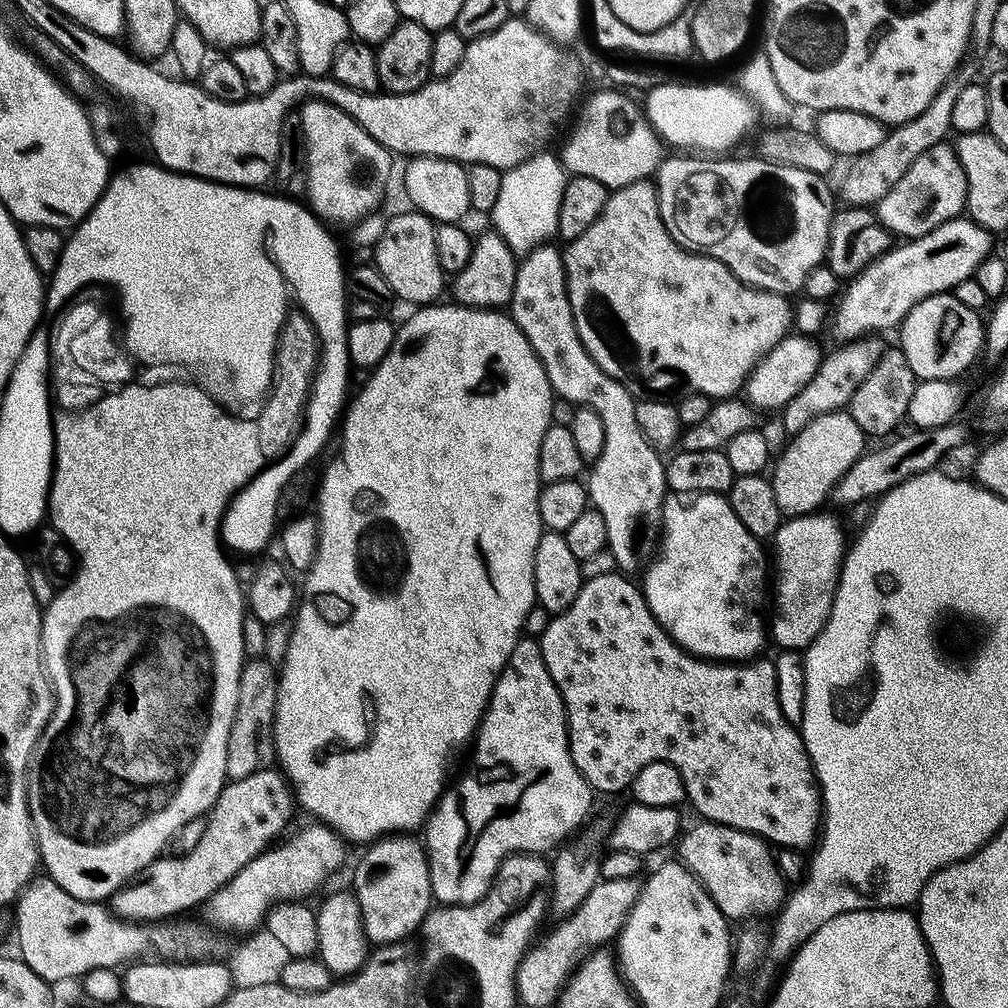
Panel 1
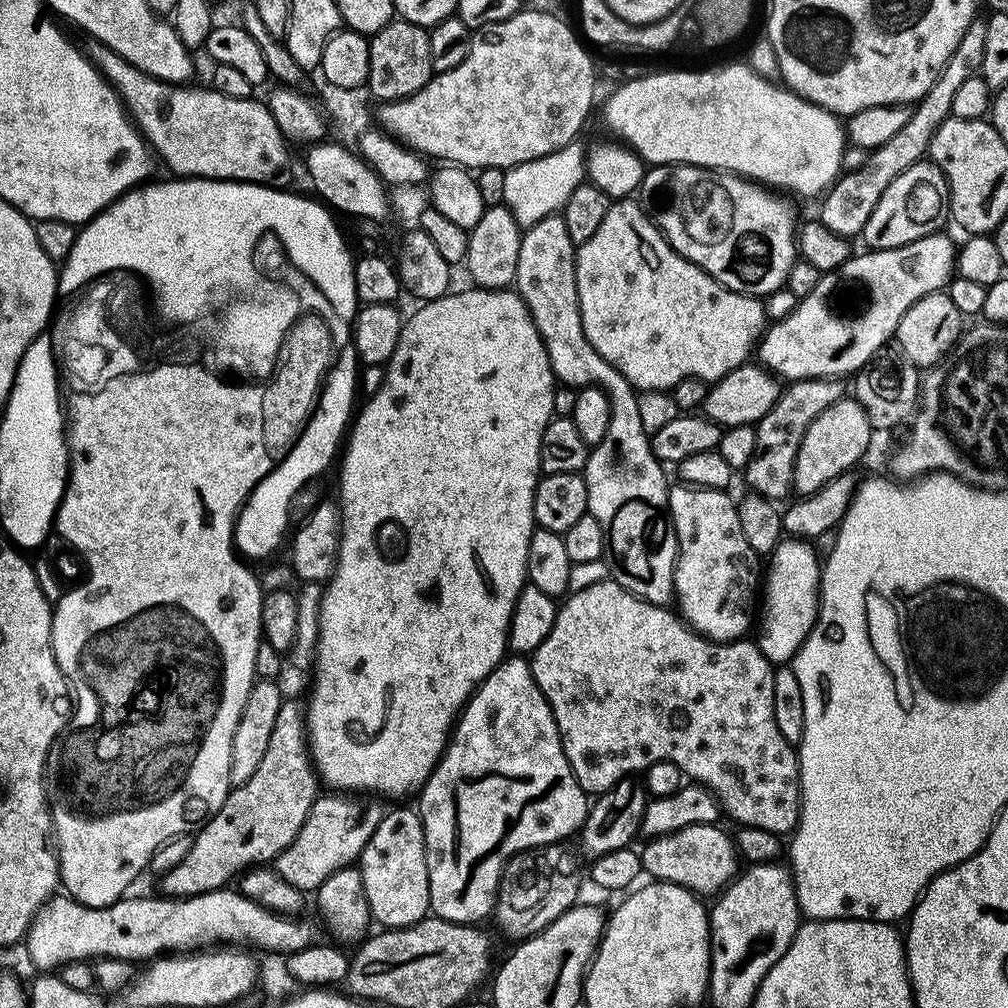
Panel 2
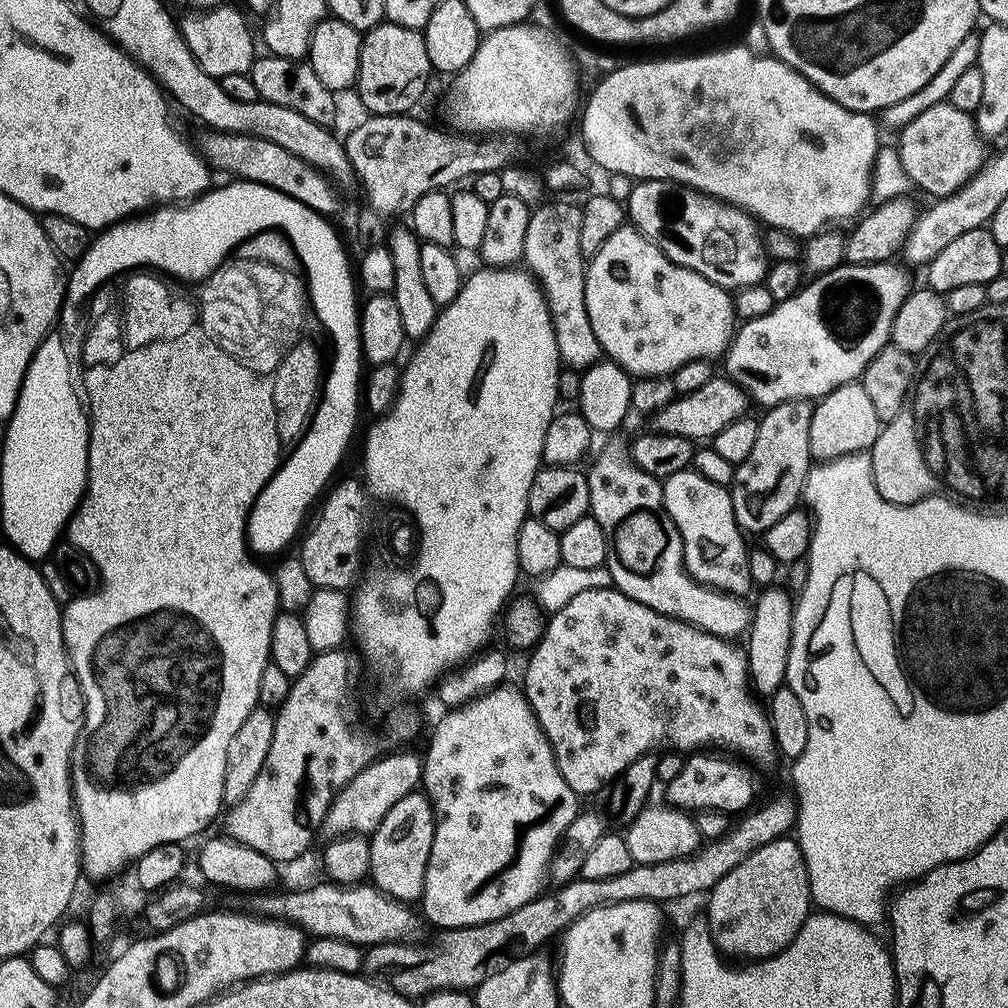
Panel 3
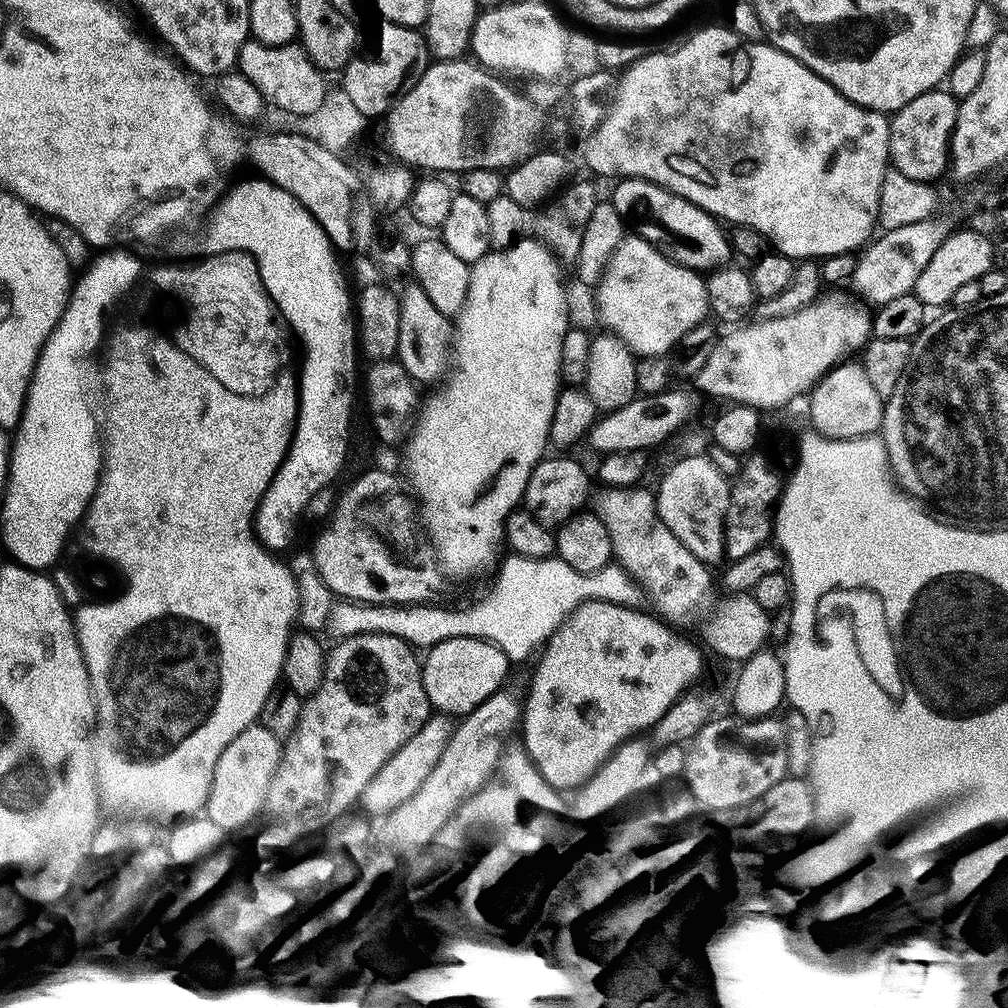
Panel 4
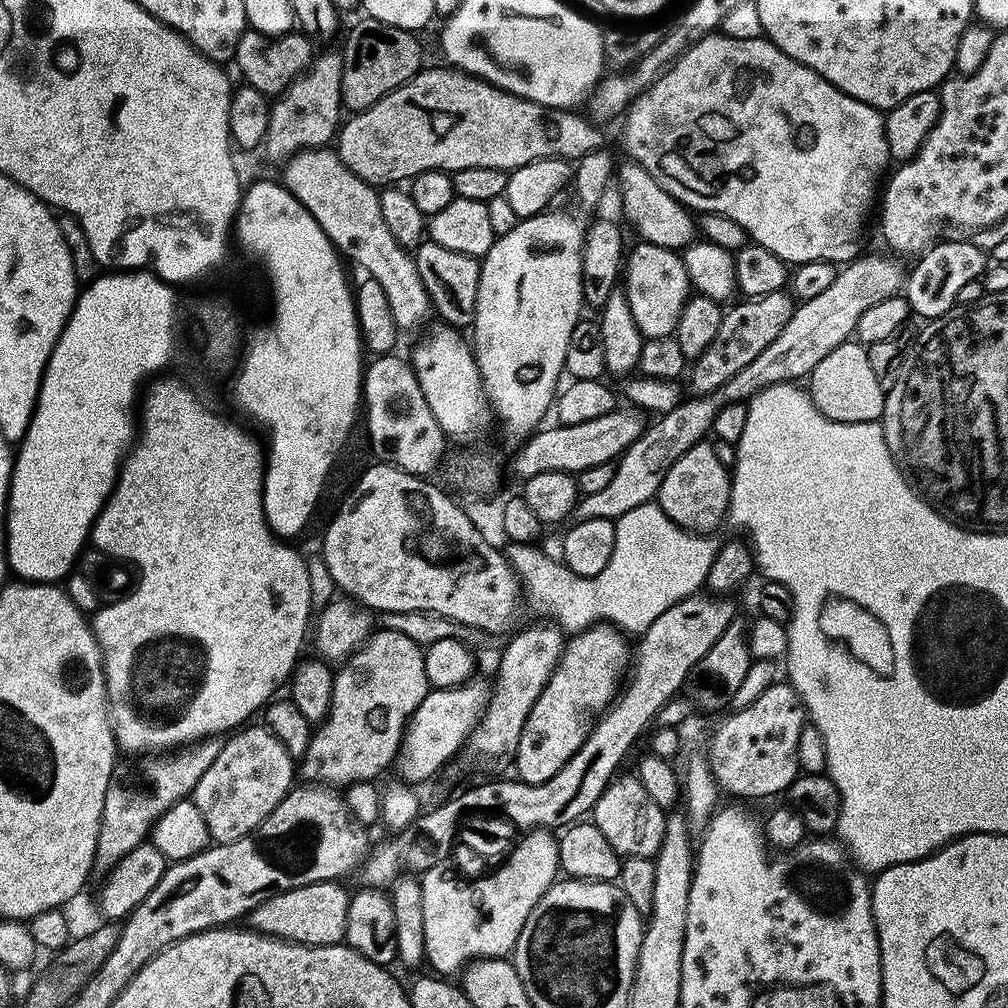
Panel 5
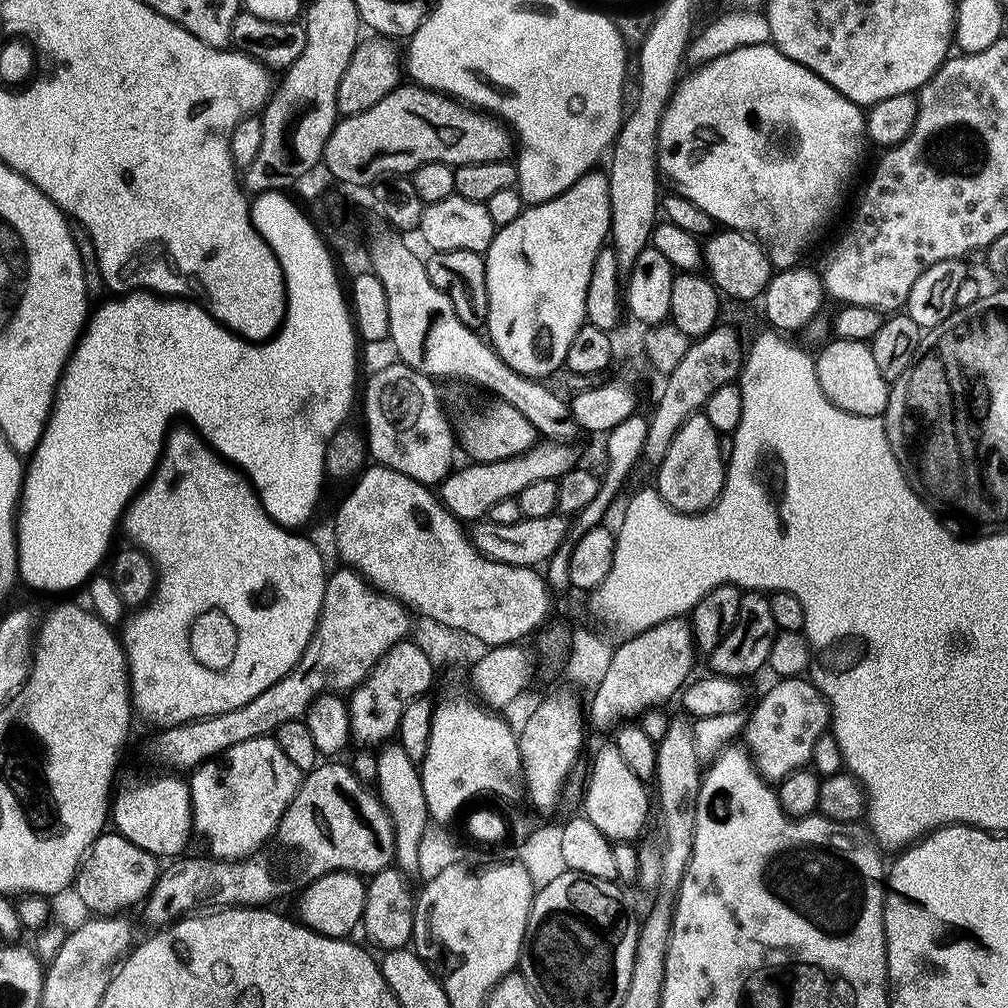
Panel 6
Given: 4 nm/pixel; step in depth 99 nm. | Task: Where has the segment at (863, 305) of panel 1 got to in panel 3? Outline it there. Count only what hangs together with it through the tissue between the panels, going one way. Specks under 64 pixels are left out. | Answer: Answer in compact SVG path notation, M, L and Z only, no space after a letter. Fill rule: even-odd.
M844 262L844 263L840 264L839 267L836 267L836 268L826 272L823 275L820 275L818 278L816 278L812 281L809 281L808 283L805 283L800 288L800 290L798 290L798 292L795 295L793 295L792 297L789 297L789 298L781 300L781 301L777 301L772 306L772 307L774 307L772 312L762 314L758 318L748 321L745 325L743 323L737 329L737 332L733 335L733 339L732 339L731 343L728 345L728 349L727 349L727 351L725 352L725 354L722 358L722 363L724 363L724 368L725 368L725 369L723 369L723 371L727 374L727 377L731 378L731 380L736 381L736 383L739 384L739 386L742 389L745 390L745 392L748 394L748 396L754 402L757 401L758 403L762 404L763 405L762 407L764 407L764 408L772 407L775 404L781 404L782 402L784 402L786 400L807 400L809 398L819 398L819 397L825 396L825 394L827 392L834 391L834 389L837 388L838 386L842 386L843 384L851 384L853 382L859 381L861 379L861 377L863 377L864 368L874 358L874 354L878 354L889 343L889 340L890 340L890 337L891 337L891 334L892 334L892 323L894 322L894 318L896 317L896 311L902 306L902 302L906 299L906 297L908 297L909 291L910 291L910 285L908 285L908 276L907 276L906 273L903 272L902 269L899 268L898 265L896 265L896 262L881 262L881 263L878 263L878 264L849 264L847 262ZM830 290L832 290L832 308L822 308L822 306L824 304L824 298ZM863 291L864 292L872 291L872 296L873 296L874 299L876 299L876 316L872 316L872 312L868 308L862 309L861 312L859 312L859 310L856 309L856 308L862 307L863 304L864 304L864 292Z

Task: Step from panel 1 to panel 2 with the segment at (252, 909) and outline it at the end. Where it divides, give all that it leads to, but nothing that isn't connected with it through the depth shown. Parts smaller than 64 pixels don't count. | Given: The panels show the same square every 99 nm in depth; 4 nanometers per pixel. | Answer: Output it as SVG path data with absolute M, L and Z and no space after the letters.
M317 795L314 806L310 806L310 814L306 814L306 822L302 822L302 830L298 830L298 838L294 838L274 861L277 874L305 894L315 893L335 871L357 863L386 813L385 806L376 798L328 795L332 796Z

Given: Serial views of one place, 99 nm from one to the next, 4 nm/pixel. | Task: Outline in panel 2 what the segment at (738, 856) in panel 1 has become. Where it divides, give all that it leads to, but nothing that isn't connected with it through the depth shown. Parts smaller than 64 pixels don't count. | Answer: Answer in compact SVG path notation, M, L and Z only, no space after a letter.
M716 824L686 826L665 836L653 836L640 852L640 862L653 881L681 884L704 898L712 898L724 891L737 875L738 849L733 837Z

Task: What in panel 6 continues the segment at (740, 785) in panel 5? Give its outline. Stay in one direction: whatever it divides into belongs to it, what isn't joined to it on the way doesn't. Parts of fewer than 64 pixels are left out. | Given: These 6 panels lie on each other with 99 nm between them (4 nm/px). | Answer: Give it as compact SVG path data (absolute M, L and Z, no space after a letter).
M789 676L775 682L777 684L757 702L756 709L750 712L750 719L742 731L748 755L761 776L769 782L782 781L799 768L808 768L814 754L814 742L818 742L818 738L822 738L822 734L829 731L832 722L832 710L828 706L828 699L816 689L811 679Z

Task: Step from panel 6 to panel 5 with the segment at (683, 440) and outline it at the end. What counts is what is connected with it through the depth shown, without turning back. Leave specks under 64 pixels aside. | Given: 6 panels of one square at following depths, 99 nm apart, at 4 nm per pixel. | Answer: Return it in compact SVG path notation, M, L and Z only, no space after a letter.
M701 442L690 447L670 467L661 484L658 503L671 520L685 532L697 534L715 533L715 528L725 523L728 515L728 499L732 496L732 478L729 469L718 462L711 443Z

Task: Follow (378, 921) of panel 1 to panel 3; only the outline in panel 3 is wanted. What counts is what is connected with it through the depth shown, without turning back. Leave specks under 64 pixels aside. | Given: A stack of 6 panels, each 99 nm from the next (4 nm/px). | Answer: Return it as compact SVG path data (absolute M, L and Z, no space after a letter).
M423 791L411 792L406 798L396 802L369 839L369 875L373 885L403 903L412 904L419 901L424 894L425 870L433 846L435 829L435 812Z

